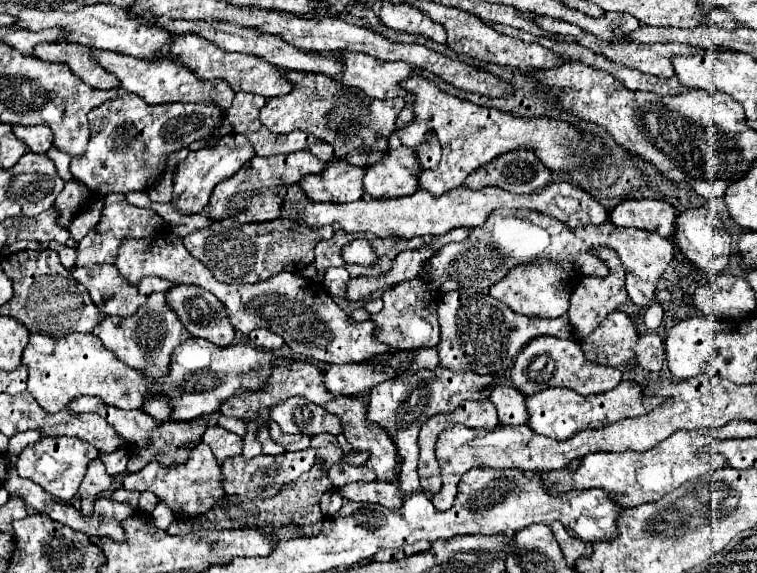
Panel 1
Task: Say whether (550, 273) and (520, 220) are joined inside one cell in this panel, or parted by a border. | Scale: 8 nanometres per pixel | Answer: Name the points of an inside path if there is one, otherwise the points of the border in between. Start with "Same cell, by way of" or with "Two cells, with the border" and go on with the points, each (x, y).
Two cells, with the border (494, 284), (505, 278), (513, 268), (534, 264), (542, 261), (542, 259), (557, 263), (563, 270), (566, 270), (566, 273), (570, 273), (574, 278)

